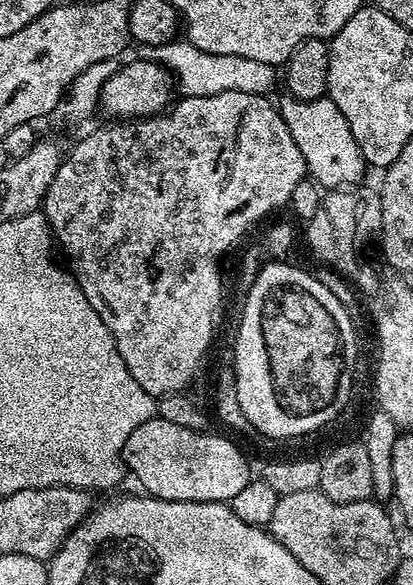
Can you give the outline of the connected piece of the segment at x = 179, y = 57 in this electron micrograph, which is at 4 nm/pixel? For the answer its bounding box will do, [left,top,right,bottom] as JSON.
[137,40,276,98]

